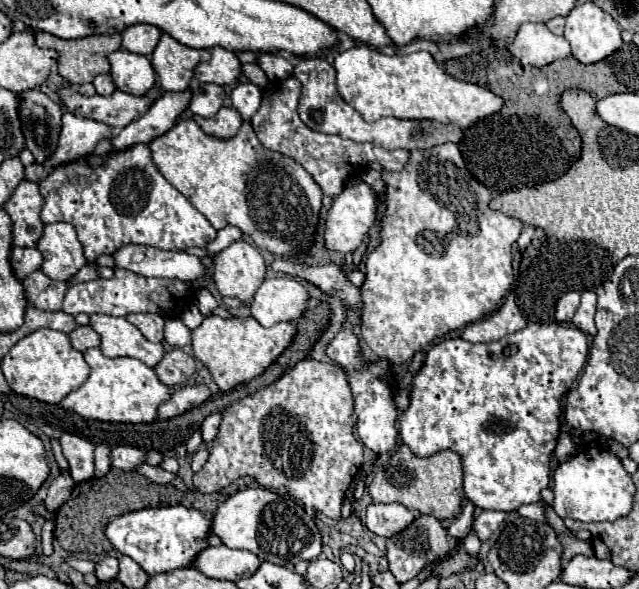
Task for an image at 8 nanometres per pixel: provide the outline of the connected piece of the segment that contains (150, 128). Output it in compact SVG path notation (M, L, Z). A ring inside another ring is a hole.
M192 89L180 91L176 95L162 93L156 103L144 113L144 117L132 121L128 127L120 131L118 137L112 139L112 147L122 151L136 143L148 143L160 135L164 135L168 129L174 127L178 115L188 107L188 99L192 97Z

